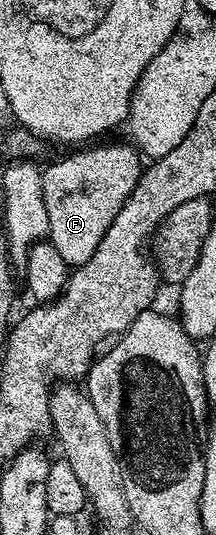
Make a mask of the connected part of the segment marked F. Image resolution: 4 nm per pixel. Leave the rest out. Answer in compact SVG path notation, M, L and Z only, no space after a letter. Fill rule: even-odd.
M105 143L102 147L85 145L74 150L77 151L74 155L57 159L42 170L43 201L49 218L47 239L59 249L59 257L63 257L70 268L81 267L91 253L95 253L115 213L119 213L123 201L127 201L131 189L135 189L139 181L142 156L136 146L126 143Z

